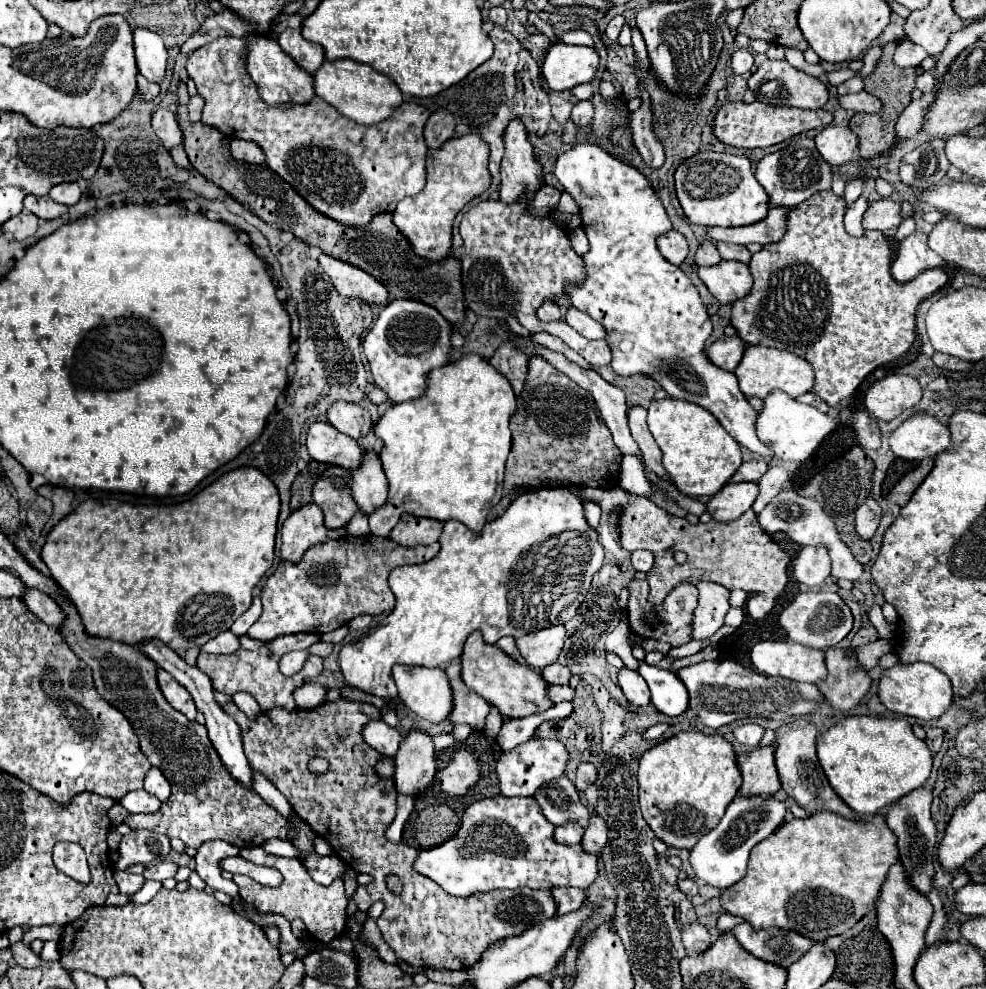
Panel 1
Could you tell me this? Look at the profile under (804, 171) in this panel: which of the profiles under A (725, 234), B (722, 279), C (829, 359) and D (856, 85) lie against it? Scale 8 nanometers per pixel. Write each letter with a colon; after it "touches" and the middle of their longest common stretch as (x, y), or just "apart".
A: touches (780, 207)
B: apart
C: touches (810, 196)
D: apart

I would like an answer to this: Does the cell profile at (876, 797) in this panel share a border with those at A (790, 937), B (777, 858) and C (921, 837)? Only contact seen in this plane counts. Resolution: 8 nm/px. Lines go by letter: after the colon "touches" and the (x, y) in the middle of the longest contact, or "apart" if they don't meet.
A: apart
B: touches (871, 816)
C: touches (905, 795)

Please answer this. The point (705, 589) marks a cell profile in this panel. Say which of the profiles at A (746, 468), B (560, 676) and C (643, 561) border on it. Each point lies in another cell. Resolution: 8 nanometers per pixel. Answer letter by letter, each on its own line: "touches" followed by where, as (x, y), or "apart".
A: apart
B: apart
C: apart

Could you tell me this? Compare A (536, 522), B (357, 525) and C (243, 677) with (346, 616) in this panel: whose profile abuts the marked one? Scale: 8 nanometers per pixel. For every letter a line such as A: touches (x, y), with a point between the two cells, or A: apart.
A: touches (405, 565)
B: touches (358, 535)
C: touches (292, 634)

